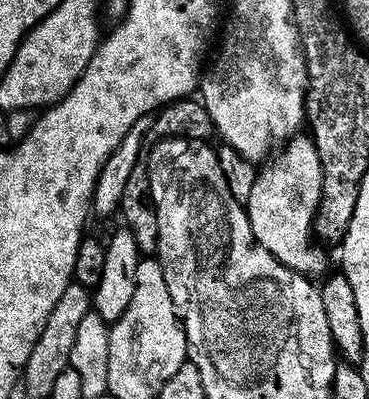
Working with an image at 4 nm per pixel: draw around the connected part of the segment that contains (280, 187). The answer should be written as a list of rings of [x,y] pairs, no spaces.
[[[291,136],[282,143],[281,149],[283,151],[280,154],[272,153],[256,173],[253,192],[249,192],[249,200],[245,203],[249,224],[253,228],[253,236],[256,240],[270,254],[277,256],[281,264],[285,264],[299,274],[316,276],[315,274],[321,273],[327,266],[327,258],[322,250],[324,247],[318,241],[313,240],[315,215],[319,213],[319,201],[323,195],[323,165],[314,141],[310,137]]]

